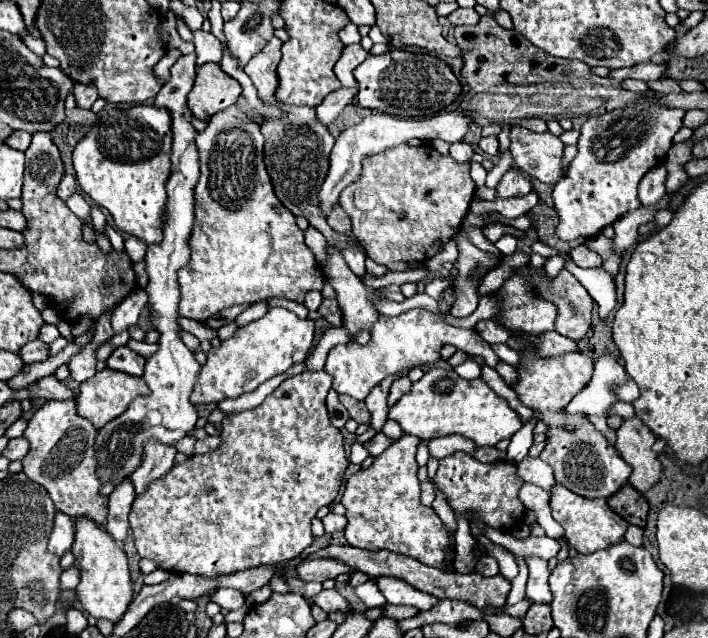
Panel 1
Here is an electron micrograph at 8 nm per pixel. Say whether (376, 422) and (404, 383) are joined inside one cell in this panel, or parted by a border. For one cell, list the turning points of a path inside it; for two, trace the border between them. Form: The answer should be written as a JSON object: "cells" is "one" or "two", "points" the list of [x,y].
{"cells":"two","points":[[389,407],[387,399],[390,393],[390,388],[397,379]]}

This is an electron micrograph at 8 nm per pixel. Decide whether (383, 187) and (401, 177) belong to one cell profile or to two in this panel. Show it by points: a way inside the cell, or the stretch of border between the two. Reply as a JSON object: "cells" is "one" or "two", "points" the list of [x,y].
{"cells":"one","points":[[384,188]]}

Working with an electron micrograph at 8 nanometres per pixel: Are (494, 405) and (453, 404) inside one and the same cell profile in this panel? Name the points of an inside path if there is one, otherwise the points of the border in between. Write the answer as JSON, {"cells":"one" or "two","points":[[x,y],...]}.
{"cells":"one","points":[[475,411]]}

